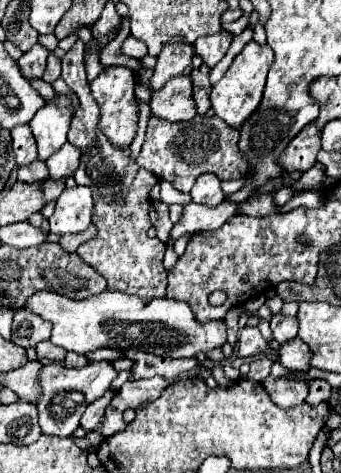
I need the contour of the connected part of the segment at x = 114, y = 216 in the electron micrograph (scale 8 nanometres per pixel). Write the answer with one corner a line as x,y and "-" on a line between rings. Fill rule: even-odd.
78,40
74,48
62,58
62,78
80,102
68,132
68,142
80,148
80,164
74,172
74,180
80,186
92,188
94,226
98,230
94,240
84,242
76,254
106,278
110,292
132,294
142,298
142,302
150,302
150,298
164,298
166,270
162,266
162,258
166,246
160,240
148,238
148,230
152,228
148,216
152,202
150,190
158,182
158,176
150,170
142,170
130,158
130,148
118,150
116,146
110,146
102,130
98,130
98,104
94,102
90,84
86,82
82,40

